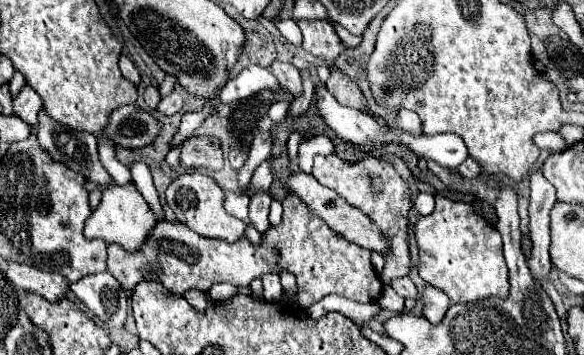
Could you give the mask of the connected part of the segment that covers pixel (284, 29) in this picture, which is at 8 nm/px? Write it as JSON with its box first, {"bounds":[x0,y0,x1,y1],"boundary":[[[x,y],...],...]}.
{"bounds":[277,19,301,45],"boundary":[[[281,19],[277,21],[277,29],[279,33],[293,45],[301,45],[301,31],[297,27],[297,23],[293,19]]]}

